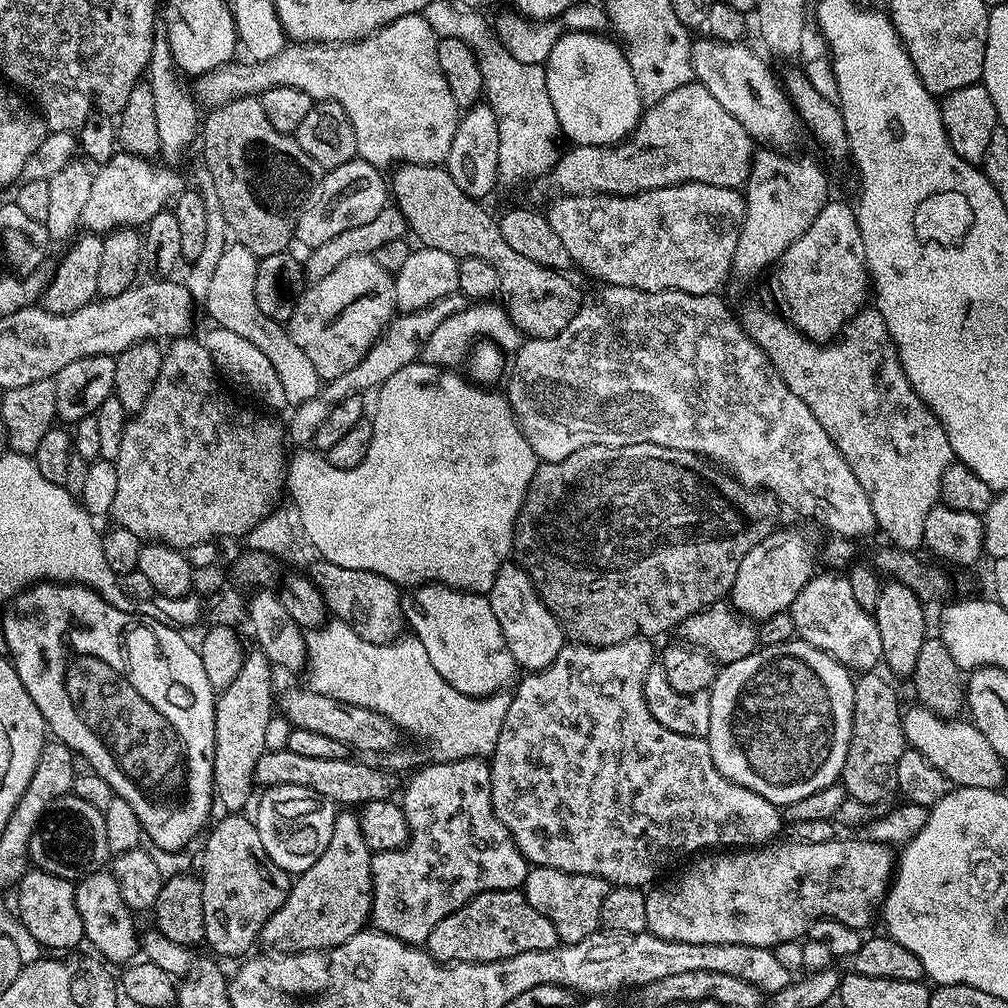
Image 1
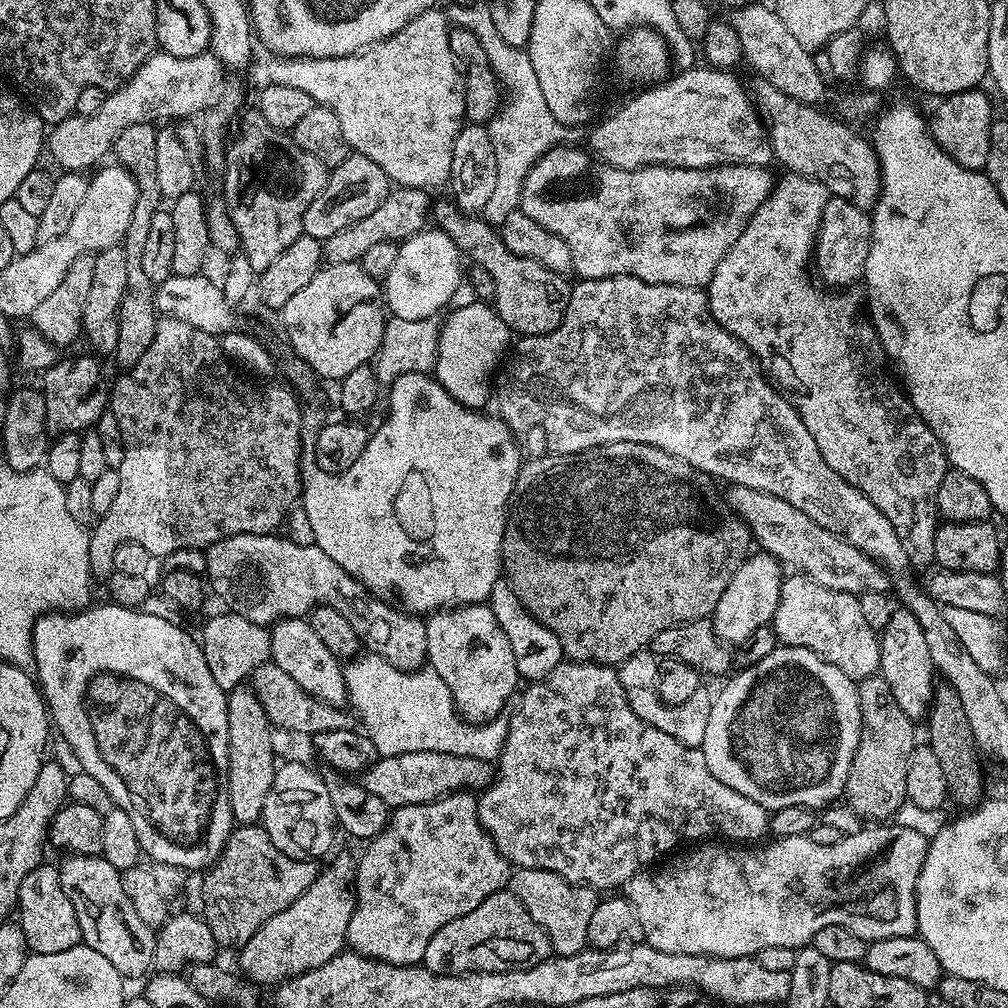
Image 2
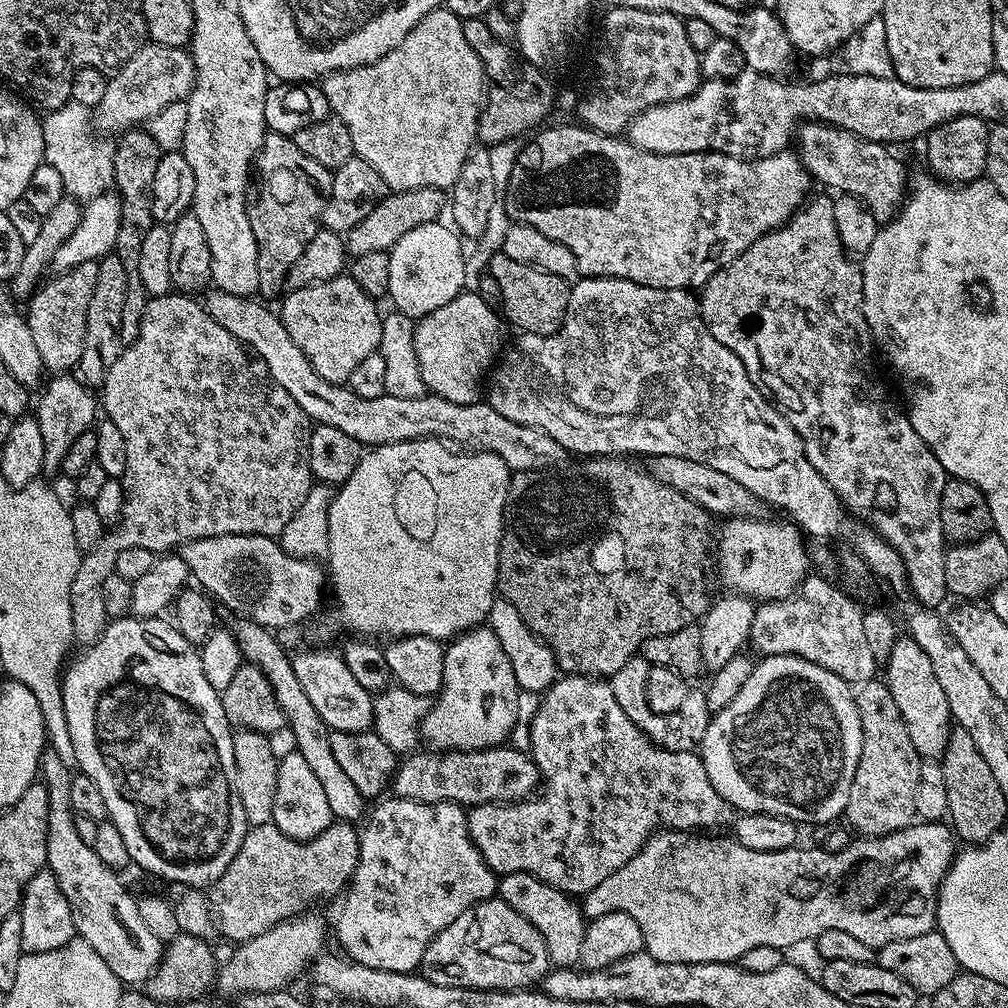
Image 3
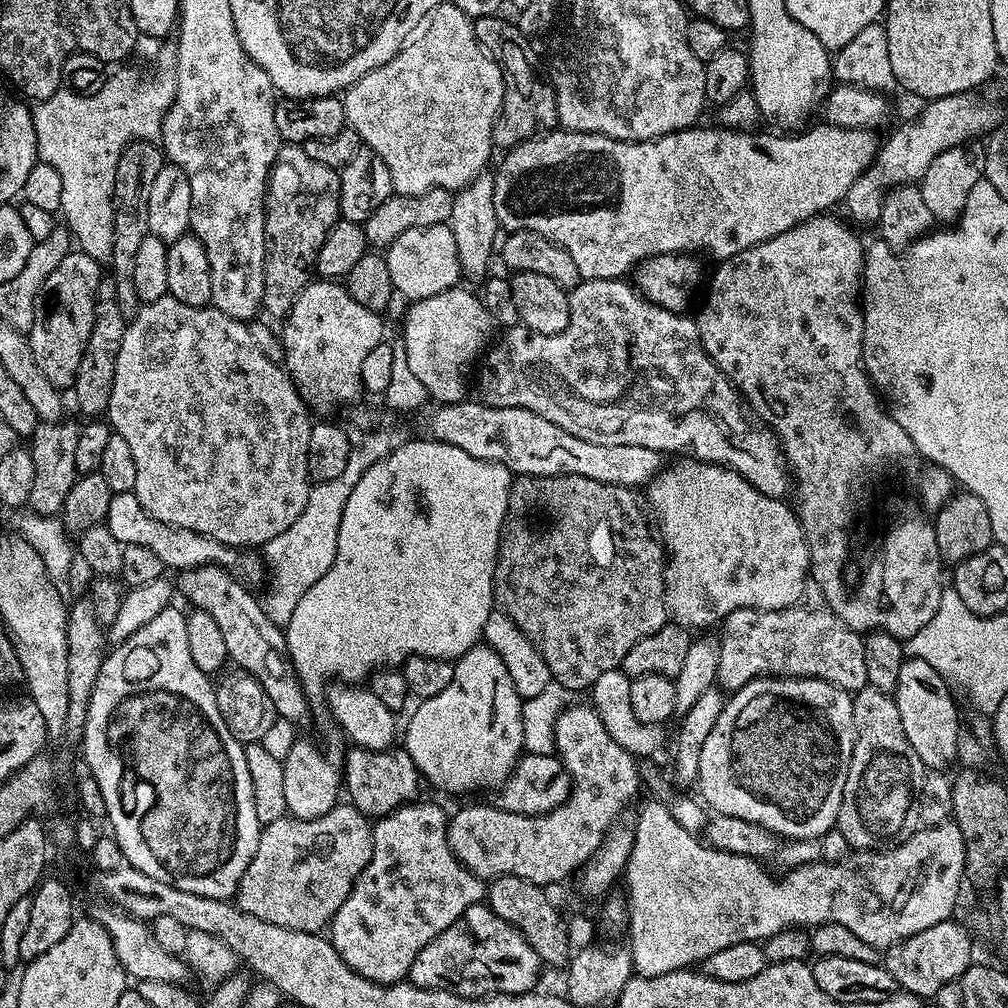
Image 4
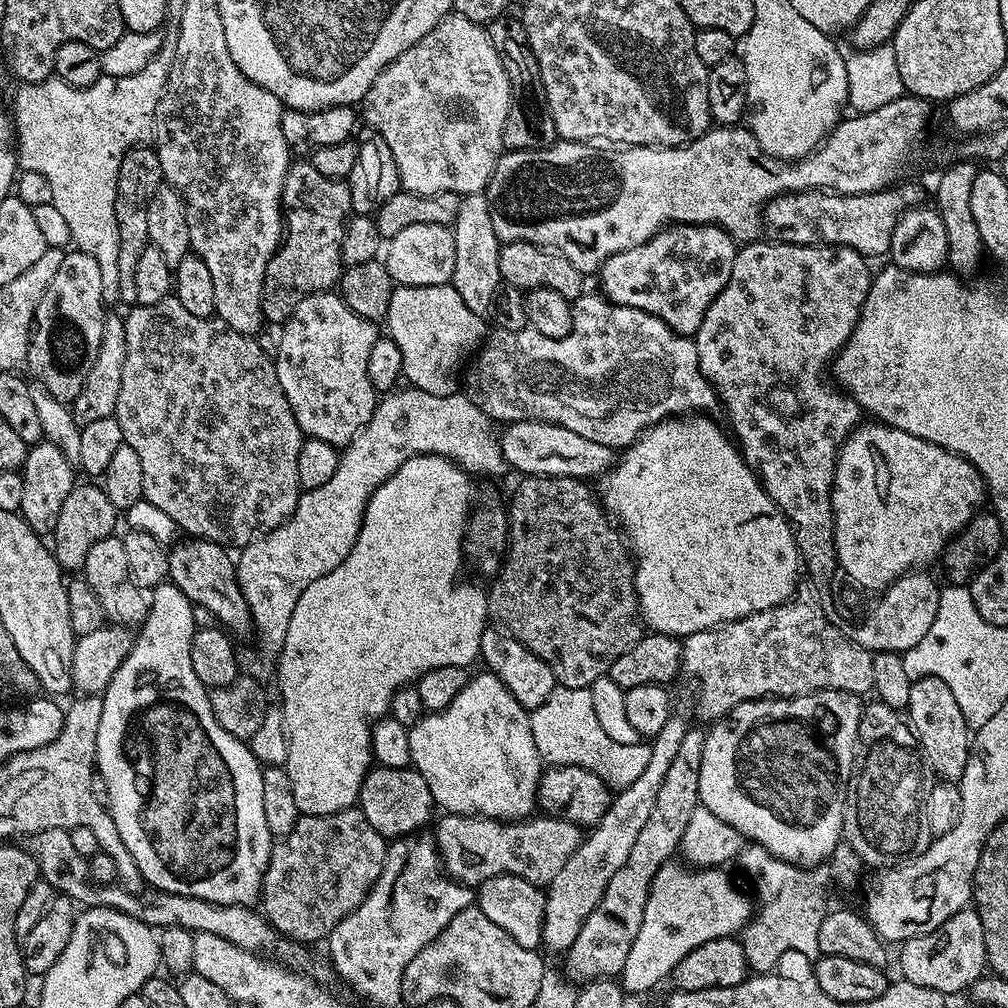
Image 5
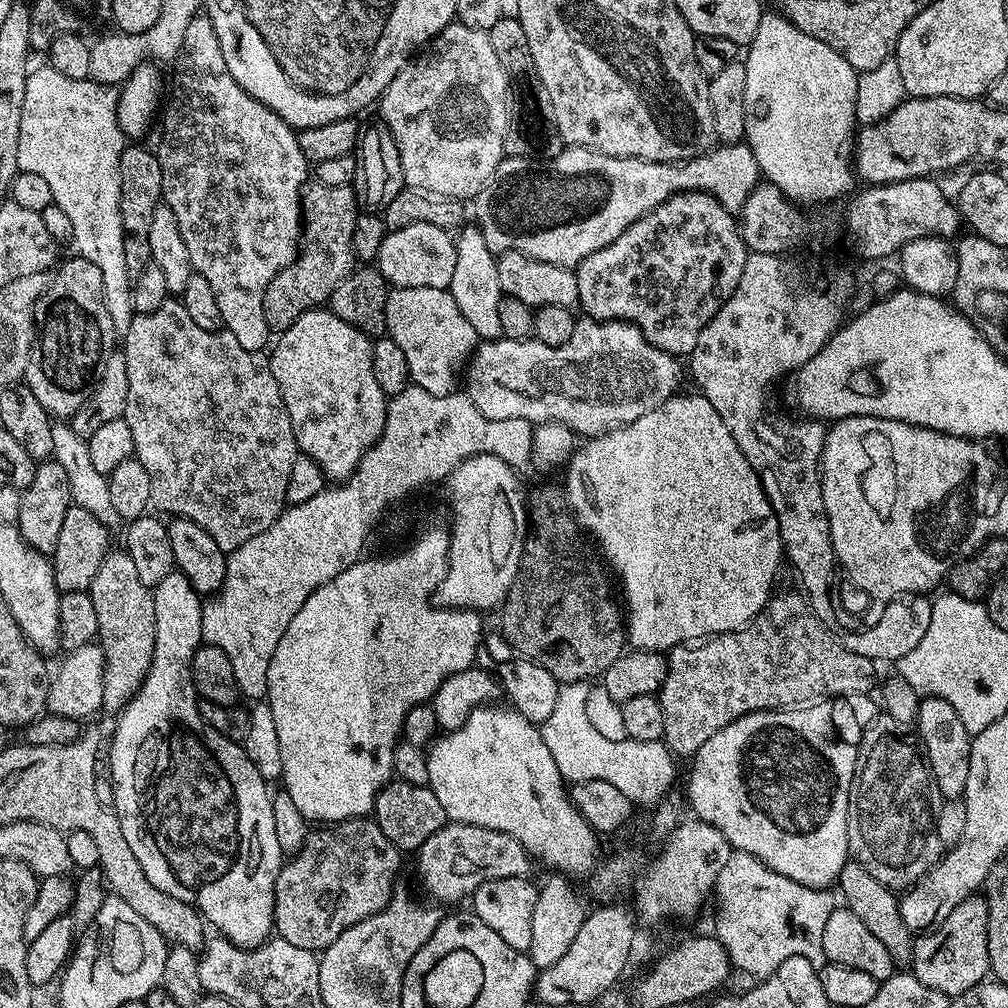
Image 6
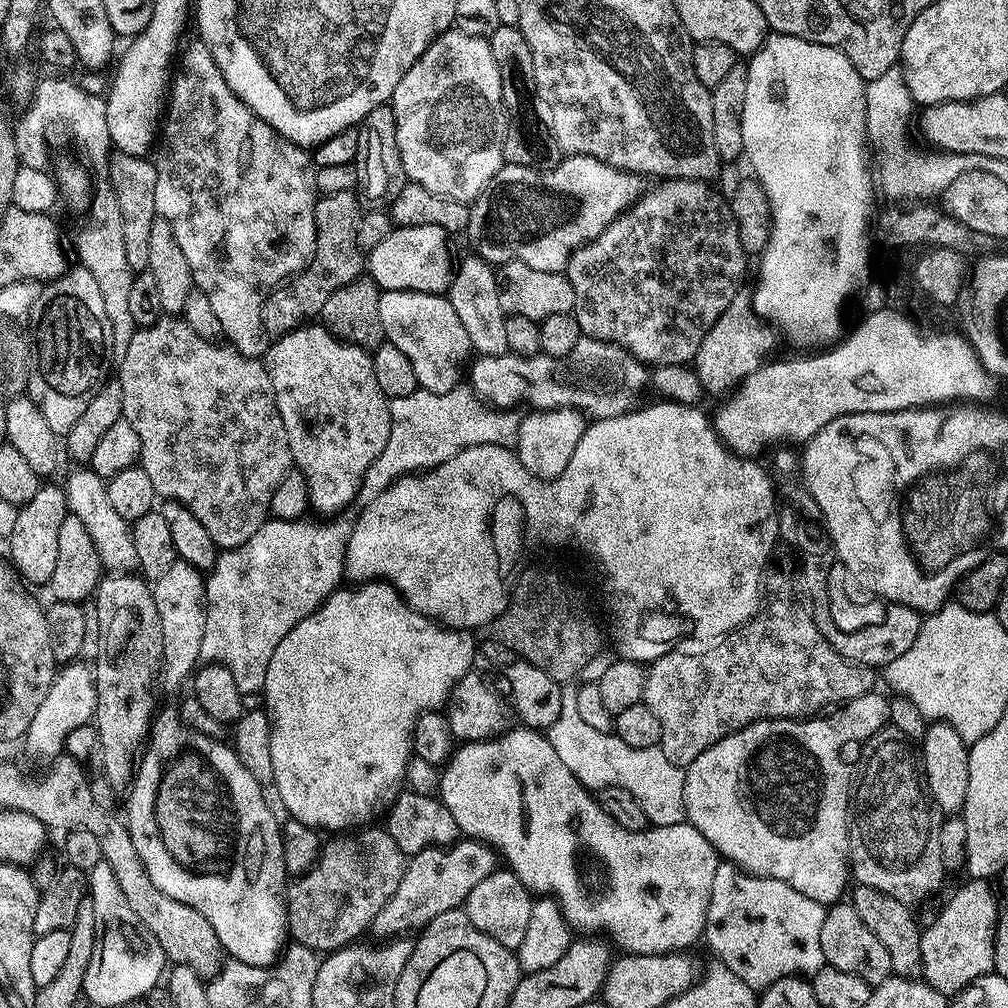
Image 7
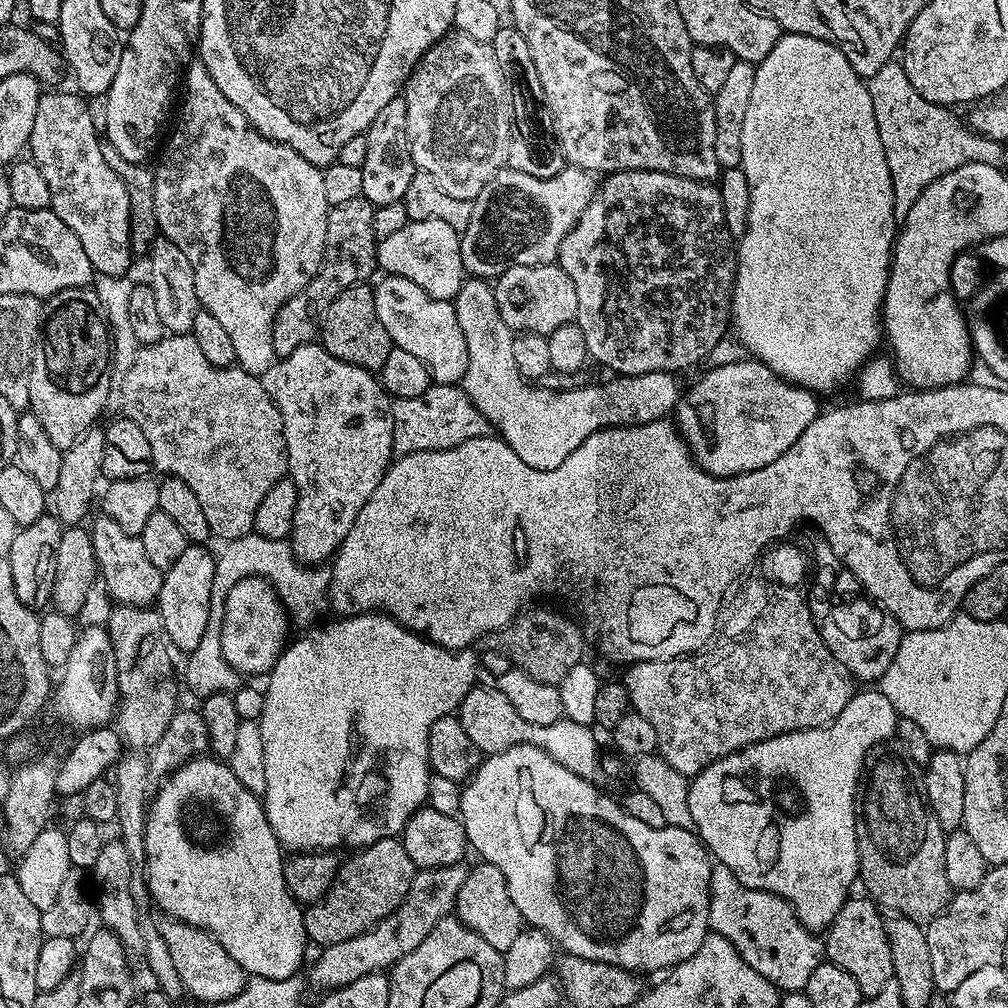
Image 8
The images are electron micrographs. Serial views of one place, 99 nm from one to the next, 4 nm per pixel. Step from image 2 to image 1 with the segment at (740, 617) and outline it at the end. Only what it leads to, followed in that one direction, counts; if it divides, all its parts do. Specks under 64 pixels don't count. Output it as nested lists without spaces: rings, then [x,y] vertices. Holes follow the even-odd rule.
[[[773,531],[738,566],[736,581],[730,593],[730,603],[737,613],[759,622],[770,614],[787,612],[792,607],[796,595],[807,580],[811,580],[814,569],[812,556],[808,553],[808,544],[796,532]]]

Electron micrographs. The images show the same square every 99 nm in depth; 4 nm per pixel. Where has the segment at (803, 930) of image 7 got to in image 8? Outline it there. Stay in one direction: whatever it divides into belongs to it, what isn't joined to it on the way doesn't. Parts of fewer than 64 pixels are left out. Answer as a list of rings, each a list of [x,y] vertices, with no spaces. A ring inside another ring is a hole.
[[[713,863],[708,886],[708,923],[715,935],[731,942],[748,965],[785,993],[803,991],[824,958],[823,941],[802,926],[784,899],[768,891],[742,886],[728,866],[717,863]]]

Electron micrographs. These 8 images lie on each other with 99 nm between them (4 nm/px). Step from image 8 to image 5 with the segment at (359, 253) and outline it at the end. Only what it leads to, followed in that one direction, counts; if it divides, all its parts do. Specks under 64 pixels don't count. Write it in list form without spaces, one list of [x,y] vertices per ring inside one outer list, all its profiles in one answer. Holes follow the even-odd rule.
[[[311,162],[293,163],[284,179],[283,211],[286,213],[286,227],[279,248],[270,258],[266,266],[266,274],[262,282],[262,310],[264,319],[270,325],[283,325],[284,321],[294,314],[296,304],[302,302],[315,292],[326,292],[335,289],[340,283],[340,274],[346,265],[342,258],[342,238],[346,234],[346,226],[353,215],[352,192],[348,189],[348,180],[326,178],[326,174],[314,170]]]

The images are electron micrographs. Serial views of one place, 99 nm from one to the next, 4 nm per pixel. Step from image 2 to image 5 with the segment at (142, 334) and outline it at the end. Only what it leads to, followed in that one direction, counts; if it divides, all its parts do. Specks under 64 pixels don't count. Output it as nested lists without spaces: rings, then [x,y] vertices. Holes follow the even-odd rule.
[[[133,146],[122,158],[118,166],[118,182],[114,198],[114,218],[118,218],[118,294],[128,306],[136,304],[134,273],[142,250],[150,247],[150,229],[147,215],[150,211],[150,198],[162,187],[164,175],[158,162],[158,154],[152,146]],[[148,147],[148,148],[144,148]]]

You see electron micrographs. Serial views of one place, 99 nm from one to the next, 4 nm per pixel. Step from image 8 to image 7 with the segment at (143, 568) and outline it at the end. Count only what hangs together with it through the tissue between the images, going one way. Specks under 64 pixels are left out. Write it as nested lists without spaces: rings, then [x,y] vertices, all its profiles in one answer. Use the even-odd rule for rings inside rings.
[[[76,470],[66,483],[68,510],[86,525],[90,539],[94,541],[94,550],[98,550],[101,569],[112,574],[132,574],[139,569],[138,553],[134,550],[132,526],[129,521],[114,510],[110,502],[108,485],[97,472],[91,470]]]

